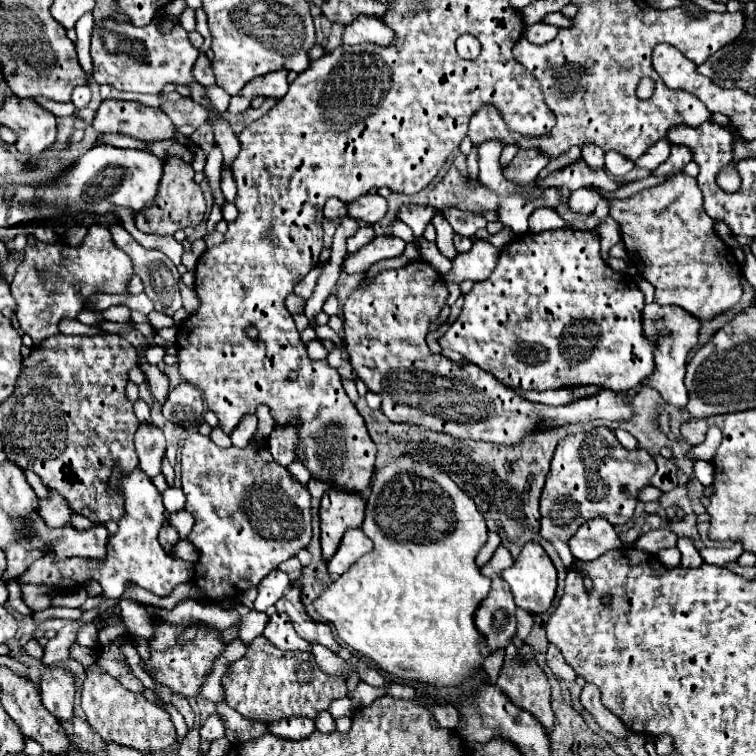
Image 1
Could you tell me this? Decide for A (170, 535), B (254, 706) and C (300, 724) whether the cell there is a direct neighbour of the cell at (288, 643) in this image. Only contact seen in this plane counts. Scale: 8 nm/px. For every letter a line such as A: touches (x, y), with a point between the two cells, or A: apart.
A: apart
B: touches (282, 650)
C: apart

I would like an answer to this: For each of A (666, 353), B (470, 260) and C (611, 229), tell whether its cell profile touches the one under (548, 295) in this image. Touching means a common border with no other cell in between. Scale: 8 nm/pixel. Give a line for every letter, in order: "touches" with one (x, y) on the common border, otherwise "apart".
A: touches (647, 342)
B: touches (492, 270)
C: touches (599, 246)

